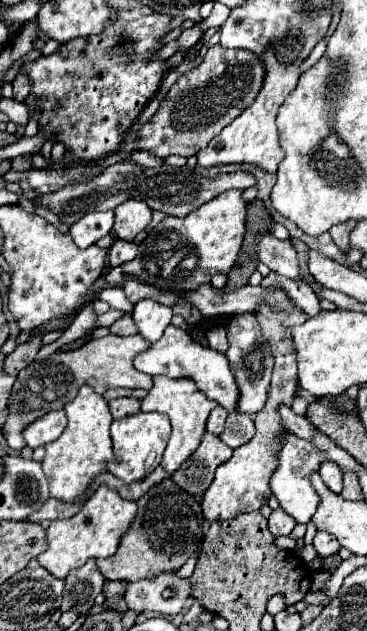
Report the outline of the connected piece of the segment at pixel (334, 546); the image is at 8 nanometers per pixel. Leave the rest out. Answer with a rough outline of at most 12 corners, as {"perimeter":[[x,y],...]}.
{"perimeter":[[318,532],[314,548],[318,556],[326,558],[340,550],[332,534]]}

